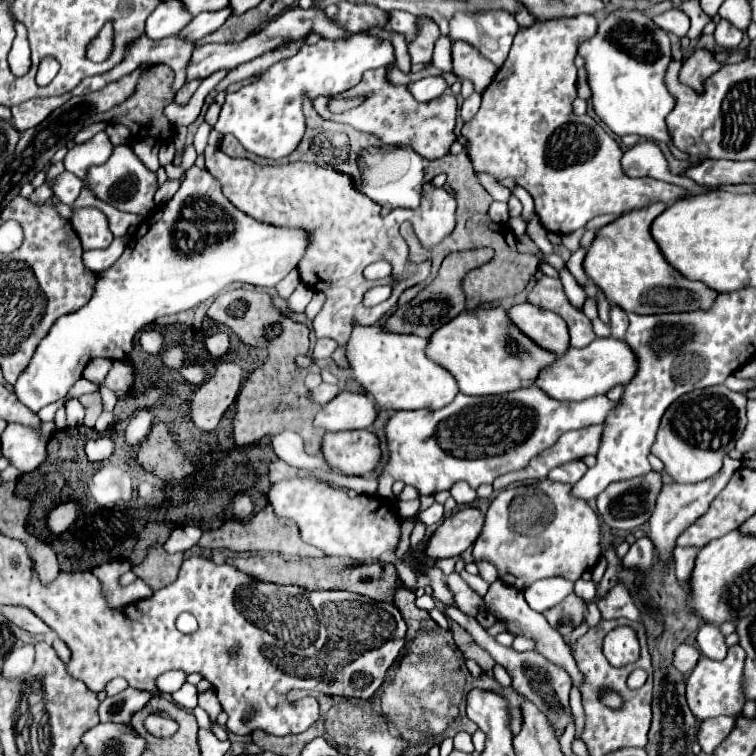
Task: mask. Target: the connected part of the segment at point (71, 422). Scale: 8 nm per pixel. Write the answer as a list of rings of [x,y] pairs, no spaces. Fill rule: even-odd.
[[[72,399],[66,401],[66,417],[68,417],[68,427],[78,427],[84,421],[84,407],[80,401]]]

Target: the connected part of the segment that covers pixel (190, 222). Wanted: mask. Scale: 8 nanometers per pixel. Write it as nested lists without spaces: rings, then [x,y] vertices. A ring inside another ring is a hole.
[[[196,165],[190,167],[184,173],[184,181],[180,183],[176,195],[138,225],[134,239],[128,243],[122,257],[110,269],[100,273],[90,303],[74,313],[62,315],[52,325],[48,335],[40,341],[30,365],[18,377],[14,393],[32,411],[40,411],[44,405],[64,399],[72,385],[82,377],[82,371],[90,359],[126,359],[134,345],[134,333],[138,333],[144,325],[150,325],[160,317],[192,309],[198,303],[218,295],[232,281],[250,283],[256,287],[274,287],[292,269],[298,267],[308,245],[308,231],[294,227],[274,227],[246,215],[226,199],[216,177],[212,177],[206,169],[198,169]]]

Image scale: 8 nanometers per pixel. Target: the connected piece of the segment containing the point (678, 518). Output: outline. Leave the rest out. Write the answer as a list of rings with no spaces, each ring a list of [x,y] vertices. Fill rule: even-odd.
[[[726,459],[724,461],[724,467],[720,469],[718,475],[714,475],[712,479],[706,479],[704,483],[696,483],[696,485],[678,485],[678,483],[668,483],[668,485],[662,485],[660,493],[658,493],[658,499],[656,499],[656,509],[650,517],[650,539],[654,543],[654,547],[658,549],[660,553],[660,559],[662,563],[670,563],[674,561],[674,549],[676,549],[676,539],[698,519],[702,517],[710,503],[716,499],[716,495],[728,485],[728,481],[732,479],[732,475],[740,469],[740,461],[736,459]]]

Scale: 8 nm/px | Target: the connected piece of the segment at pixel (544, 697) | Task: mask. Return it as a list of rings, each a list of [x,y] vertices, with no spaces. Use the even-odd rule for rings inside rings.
[[[446,607],[446,609],[444,609],[444,615],[446,615],[448,619],[452,619],[452,621],[456,621],[458,625],[462,625],[462,627],[474,637],[474,641],[476,641],[482,649],[486,649],[486,651],[494,657],[494,661],[500,663],[500,665],[508,671],[508,675],[512,677],[512,687],[514,687],[520,695],[528,697],[528,699],[546,715],[546,719],[550,721],[550,725],[552,725],[554,731],[556,731],[556,737],[560,739],[560,737],[564,735],[564,729],[566,729],[568,723],[570,723],[568,693],[570,693],[572,683],[570,683],[566,671],[560,669],[560,667],[556,667],[556,665],[552,665],[552,663],[548,663],[548,661],[546,661],[544,657],[540,657],[536,651],[518,653],[518,651],[514,651],[514,649],[510,649],[510,647],[502,647],[494,637],[490,637],[490,635],[482,629],[482,625],[476,621],[476,617],[464,615],[464,613],[462,613],[460,609],[456,609],[456,607]]]

